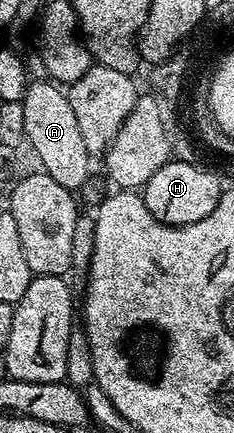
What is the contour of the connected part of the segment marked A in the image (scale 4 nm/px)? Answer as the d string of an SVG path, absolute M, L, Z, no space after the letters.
M33 79L21 101L25 115L26 142L38 156L41 169L48 176L73 192L79 191L88 180L92 157L86 150L82 130L78 127L67 93L53 81Z

